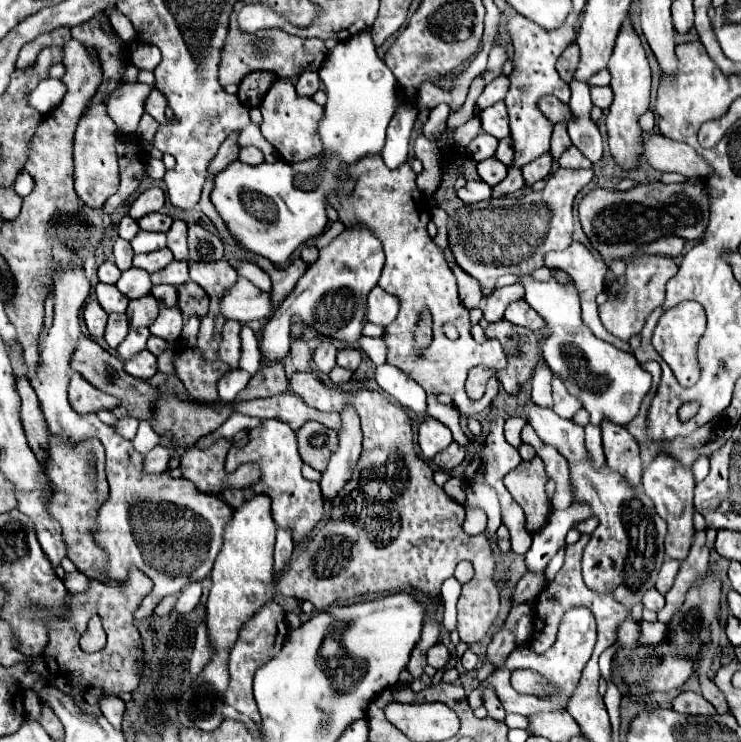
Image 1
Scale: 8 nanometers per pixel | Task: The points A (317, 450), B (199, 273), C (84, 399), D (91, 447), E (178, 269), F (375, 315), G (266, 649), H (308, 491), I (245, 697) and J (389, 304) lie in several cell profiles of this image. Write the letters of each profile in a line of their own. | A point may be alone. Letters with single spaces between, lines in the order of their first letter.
A
B
C
D
E
F J
G I
H

